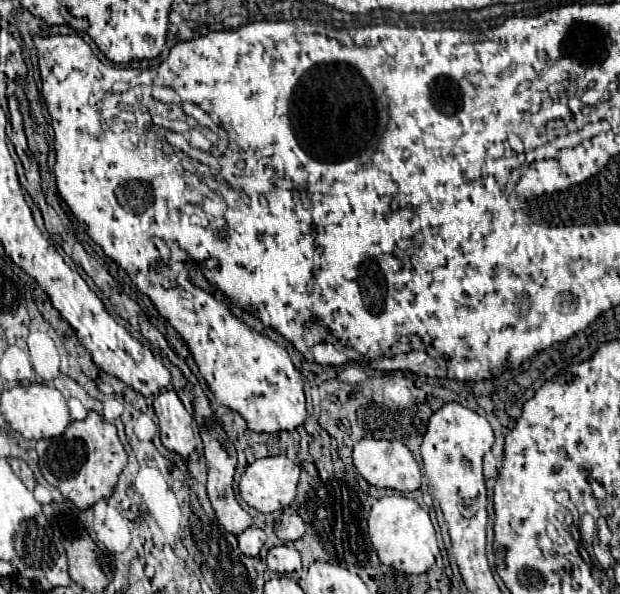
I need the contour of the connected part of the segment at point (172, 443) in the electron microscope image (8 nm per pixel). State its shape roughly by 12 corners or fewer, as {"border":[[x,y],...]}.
{"border":[[176,392],[153,401],[162,444],[180,456],[196,448],[192,416]]}

